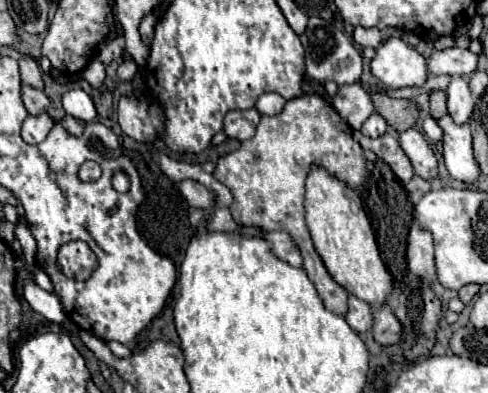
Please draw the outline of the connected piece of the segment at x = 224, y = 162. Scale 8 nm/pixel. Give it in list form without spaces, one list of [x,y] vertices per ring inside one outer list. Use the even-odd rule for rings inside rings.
[[[303,94],[299,98],[287,100],[285,108],[277,116],[261,116],[261,122],[255,130],[255,136],[241,142],[241,148],[219,158],[213,176],[223,182],[233,192],[233,204],[229,206],[233,218],[247,226],[259,226],[267,232],[271,230],[285,230],[293,236],[297,246],[303,254],[303,268],[311,282],[315,284],[319,296],[327,310],[335,314],[347,314],[347,292],[339,286],[331,274],[327,272],[321,256],[315,252],[313,264],[313,242],[309,230],[305,226],[305,210],[303,210],[303,196],[305,196],[305,178],[311,164],[319,162],[327,166],[331,174],[347,182],[351,188],[357,188],[365,176],[365,156],[359,142],[353,138],[351,126],[337,114],[337,110],[327,104],[317,94]],[[251,162],[261,164],[259,176],[251,176],[245,168]]]

